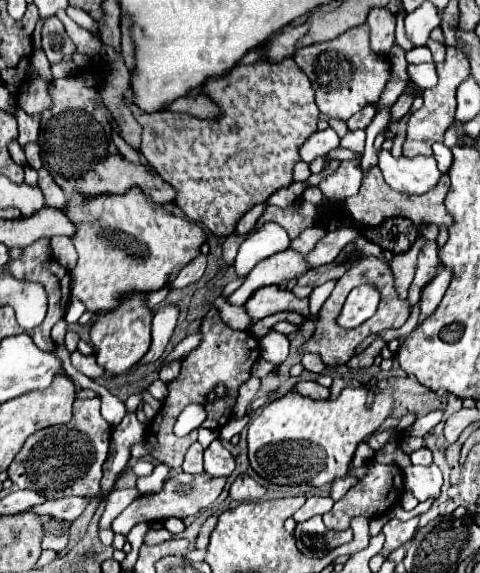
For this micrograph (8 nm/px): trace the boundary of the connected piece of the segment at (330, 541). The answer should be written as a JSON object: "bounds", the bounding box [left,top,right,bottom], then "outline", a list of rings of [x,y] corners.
{"bounds":[294,516,352,556],"outline":[[[314,516],[306,522],[296,524],[294,536],[298,540],[298,550],[304,552],[306,556],[326,556],[330,550],[334,550],[340,544],[346,544],[352,540],[352,530],[344,532],[334,532],[328,530],[322,522],[322,516]]]}

